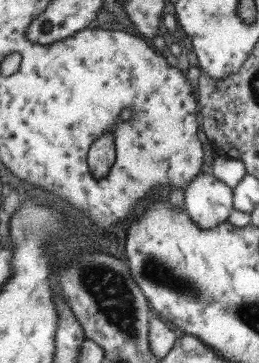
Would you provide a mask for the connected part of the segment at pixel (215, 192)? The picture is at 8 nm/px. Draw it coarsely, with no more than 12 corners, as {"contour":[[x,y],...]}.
{"contour":[[199,172],[183,189],[183,211],[202,230],[225,222],[231,189]]}

